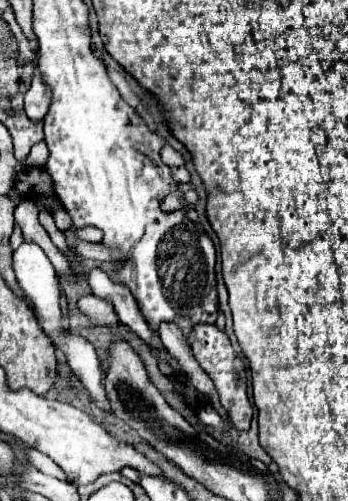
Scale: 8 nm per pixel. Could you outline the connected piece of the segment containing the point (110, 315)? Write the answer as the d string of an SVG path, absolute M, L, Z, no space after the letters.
M84 296L84 298L80 298L80 312L84 312L94 324L102 324L106 328L116 326L116 314L114 314L112 302L108 302L108 300Z

